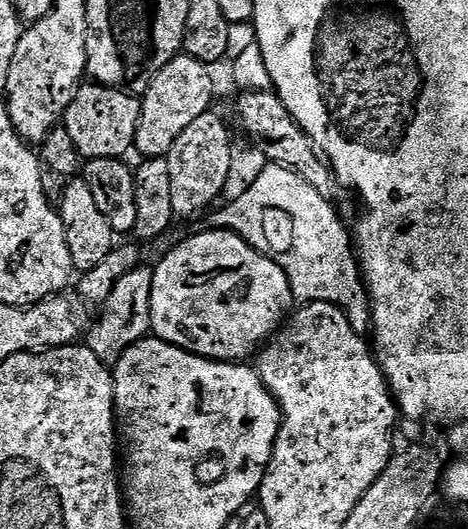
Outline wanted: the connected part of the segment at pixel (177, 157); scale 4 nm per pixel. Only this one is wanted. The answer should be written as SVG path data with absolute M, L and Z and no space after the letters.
M208 111L195 118L191 125L183 130L172 144L172 150L165 157L170 167L171 202L174 215L178 218L189 218L209 207L224 190L233 164L233 146L231 136L222 118Z

